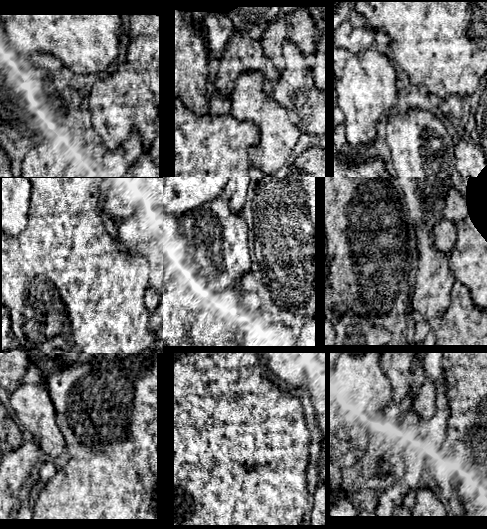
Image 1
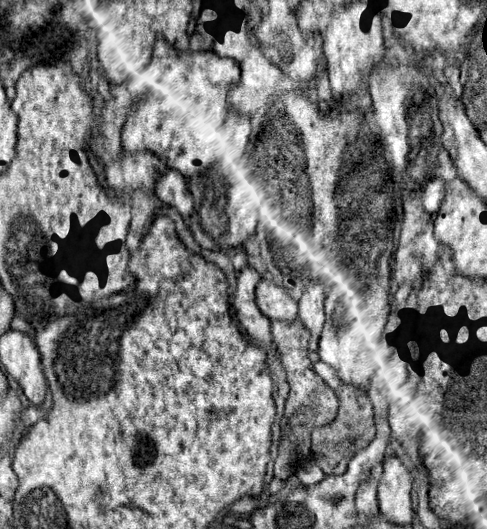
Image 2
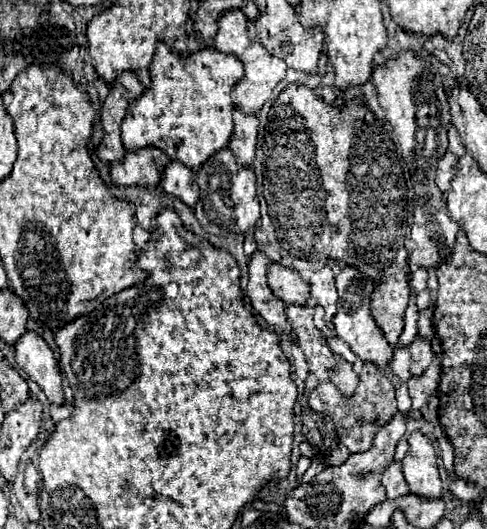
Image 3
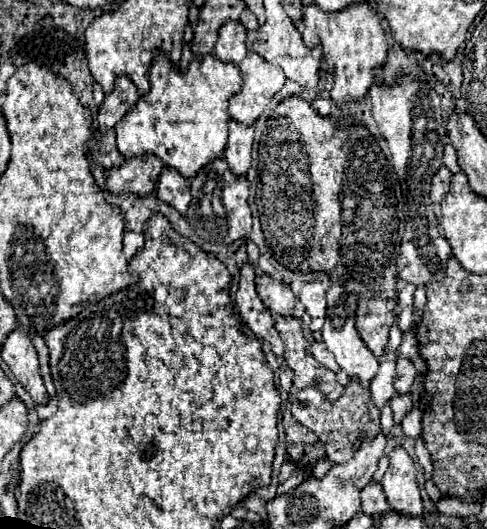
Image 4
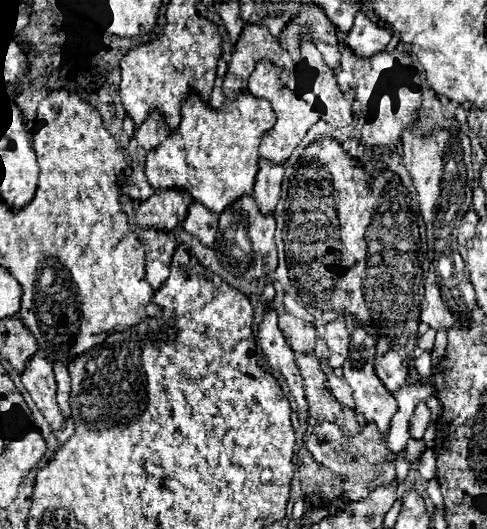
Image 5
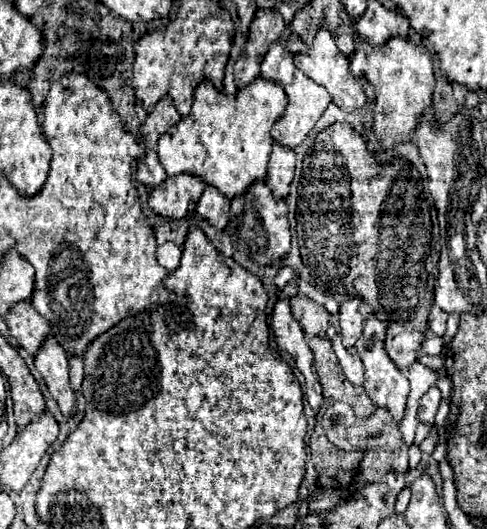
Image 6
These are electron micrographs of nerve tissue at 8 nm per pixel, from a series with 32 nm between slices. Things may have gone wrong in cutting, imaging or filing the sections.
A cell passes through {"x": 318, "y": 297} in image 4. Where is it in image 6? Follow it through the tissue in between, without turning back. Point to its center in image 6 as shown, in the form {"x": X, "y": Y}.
{"x": 350, "y": 319}

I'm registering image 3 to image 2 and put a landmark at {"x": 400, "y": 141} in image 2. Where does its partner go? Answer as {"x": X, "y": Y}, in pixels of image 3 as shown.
{"x": 407, "y": 121}

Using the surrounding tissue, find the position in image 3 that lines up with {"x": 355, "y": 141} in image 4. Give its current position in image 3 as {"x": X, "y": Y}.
{"x": 361, "y": 130}

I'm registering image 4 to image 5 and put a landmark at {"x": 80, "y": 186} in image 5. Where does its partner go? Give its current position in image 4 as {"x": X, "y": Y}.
{"x": 52, "y": 161}

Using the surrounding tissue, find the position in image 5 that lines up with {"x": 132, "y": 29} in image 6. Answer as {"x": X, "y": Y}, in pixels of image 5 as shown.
{"x": 120, "y": 48}

